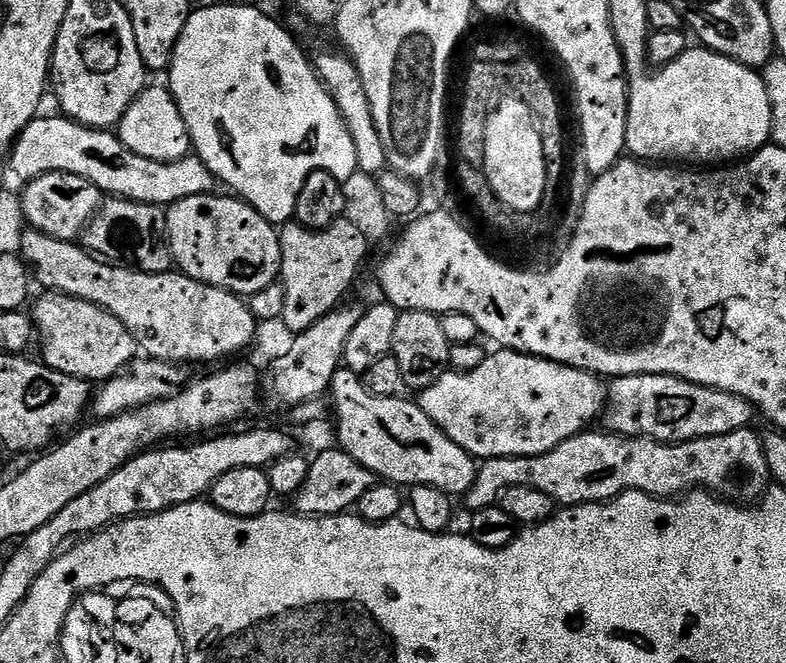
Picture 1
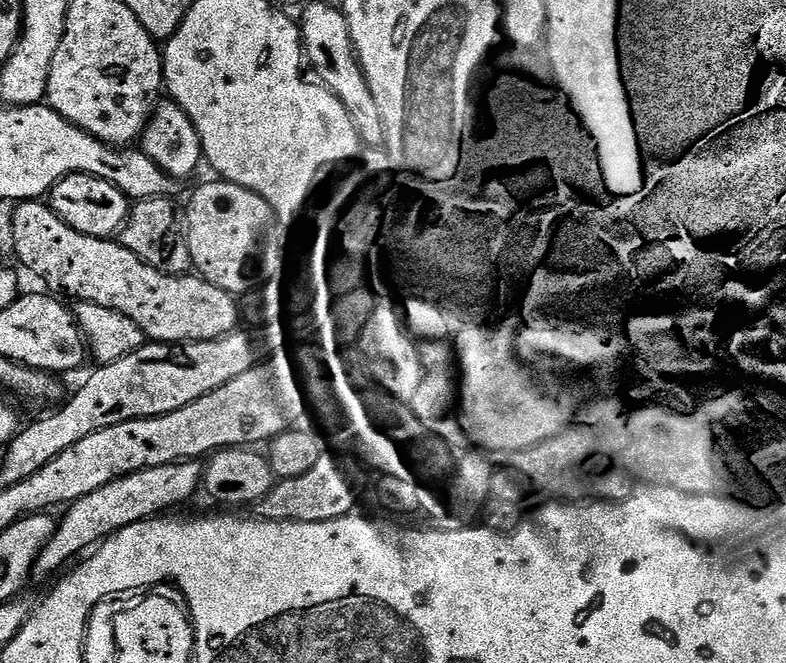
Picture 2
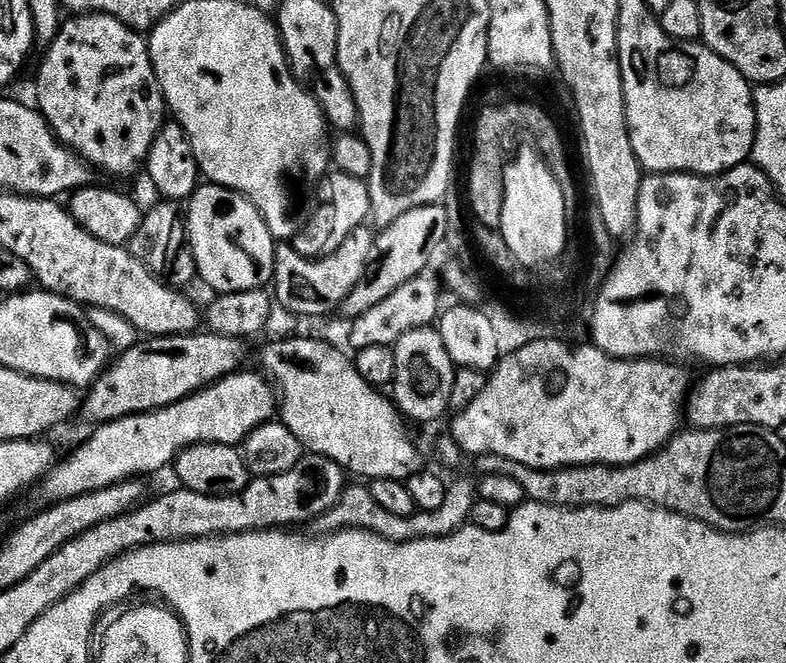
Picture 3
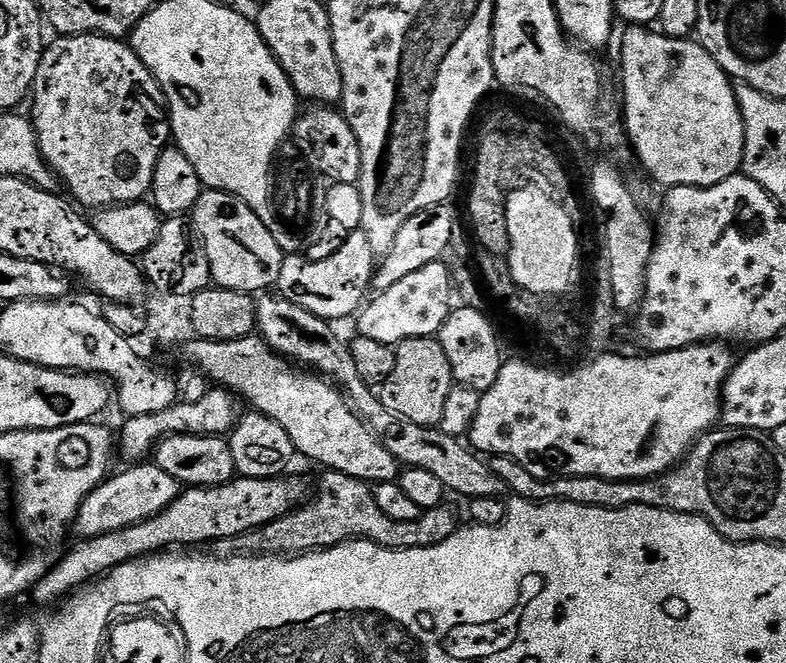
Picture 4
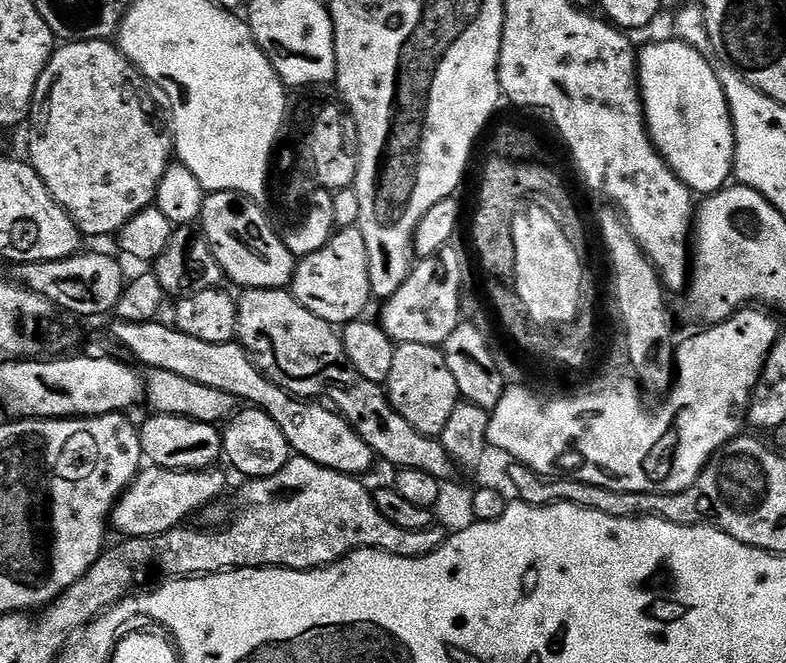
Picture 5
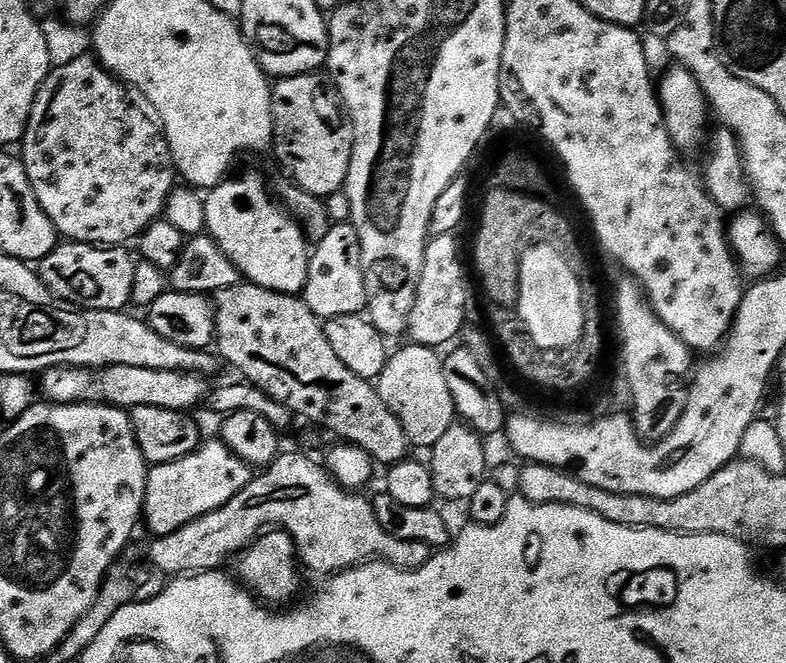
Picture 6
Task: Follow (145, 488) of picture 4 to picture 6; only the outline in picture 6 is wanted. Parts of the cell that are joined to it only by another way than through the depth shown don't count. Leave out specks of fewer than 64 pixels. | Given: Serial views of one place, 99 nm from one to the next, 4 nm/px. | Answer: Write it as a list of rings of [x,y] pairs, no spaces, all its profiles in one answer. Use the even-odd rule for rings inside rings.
[[[205,439],[186,458],[149,467],[143,519],[146,524],[148,520],[153,537],[174,534],[174,530],[182,530],[186,522],[194,522],[194,518],[202,518],[202,514],[210,514],[226,506],[234,494],[241,492],[251,482],[253,475],[253,469],[248,463],[235,456],[223,440]]]

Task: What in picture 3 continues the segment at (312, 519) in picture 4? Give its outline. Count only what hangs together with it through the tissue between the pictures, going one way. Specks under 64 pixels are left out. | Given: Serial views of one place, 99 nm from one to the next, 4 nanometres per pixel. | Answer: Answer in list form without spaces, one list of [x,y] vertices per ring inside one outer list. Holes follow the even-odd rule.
[[[468,480],[451,481],[446,490],[446,498],[442,506],[438,506],[438,510],[426,510],[425,512],[417,510],[409,516],[399,516],[390,514],[390,510],[382,510],[382,506],[378,506],[374,498],[370,498],[370,490],[367,486],[360,486],[360,488],[348,486],[341,494],[340,501],[314,521],[314,528],[320,534],[346,532],[349,528],[360,528],[363,532],[373,532],[390,542],[399,544],[415,540],[433,540],[439,536],[450,536],[453,532],[461,531],[460,516],[462,520],[462,514],[470,511],[477,496],[478,492],[473,481],[472,484]]]

